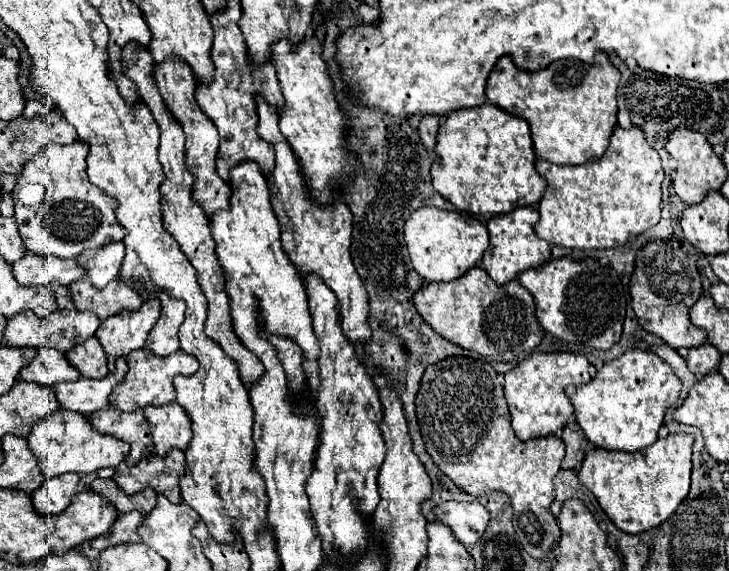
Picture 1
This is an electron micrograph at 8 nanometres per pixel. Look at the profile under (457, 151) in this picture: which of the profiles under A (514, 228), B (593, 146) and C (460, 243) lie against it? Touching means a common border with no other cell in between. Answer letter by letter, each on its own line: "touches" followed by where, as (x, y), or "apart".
A: touches (513, 209)
B: touches (518, 117)
C: touches (467, 212)

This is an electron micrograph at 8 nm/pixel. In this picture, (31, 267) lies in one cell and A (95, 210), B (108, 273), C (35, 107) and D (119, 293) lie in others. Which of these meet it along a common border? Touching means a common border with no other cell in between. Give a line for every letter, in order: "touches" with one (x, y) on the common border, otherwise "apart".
A: touches (52, 255)
B: touches (82, 267)
C: apart
D: touches (74, 281)

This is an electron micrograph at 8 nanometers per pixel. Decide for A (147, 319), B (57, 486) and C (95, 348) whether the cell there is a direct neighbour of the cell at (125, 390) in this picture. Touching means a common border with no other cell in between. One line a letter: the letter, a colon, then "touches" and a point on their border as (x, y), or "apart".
A: touches (134, 350)
B: apart
C: apart

